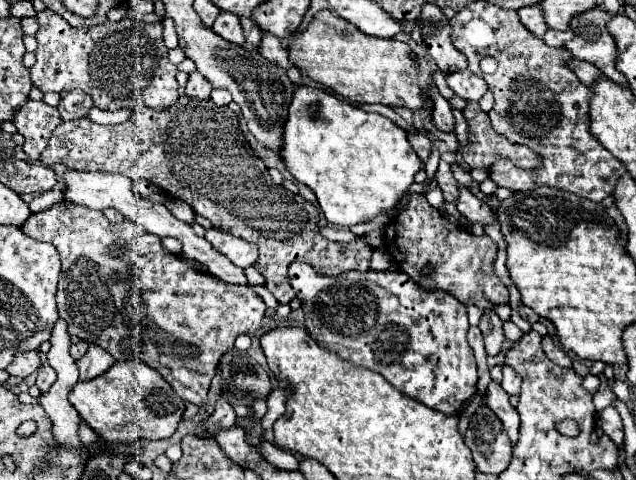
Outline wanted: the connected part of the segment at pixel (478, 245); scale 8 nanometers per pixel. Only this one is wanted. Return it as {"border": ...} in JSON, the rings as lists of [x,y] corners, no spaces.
{"border":[[[414,193],[410,197],[408,209],[394,217],[386,225],[386,249],[394,257],[394,261],[400,265],[402,271],[406,271],[412,279],[422,283],[422,287],[438,287],[442,291],[448,291],[462,303],[474,303],[482,311],[492,309],[498,303],[508,303],[508,289],[502,285],[502,281],[494,275],[494,259],[496,259],[496,243],[488,235],[474,235],[468,233],[468,229],[460,225],[452,225],[444,215],[434,209],[422,193]]]}

